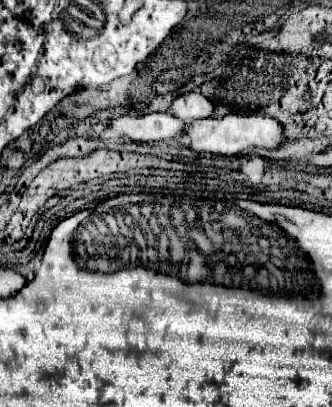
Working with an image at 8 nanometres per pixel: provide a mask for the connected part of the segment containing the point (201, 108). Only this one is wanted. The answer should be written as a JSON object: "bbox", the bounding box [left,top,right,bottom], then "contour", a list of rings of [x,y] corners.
{"bbox":[170,91,212,123],"contour":[[[186,91],[172,99],[170,113],[186,123],[192,119],[204,119],[212,115],[212,101],[198,91]]]}

